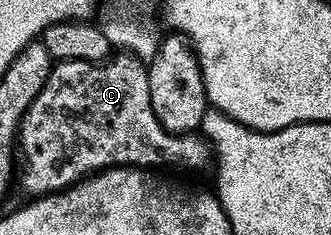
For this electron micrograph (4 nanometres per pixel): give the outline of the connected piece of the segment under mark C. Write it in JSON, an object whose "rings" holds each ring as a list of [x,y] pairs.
{"rings":[[[132,54],[110,55],[109,59],[92,64],[86,60],[59,60],[49,72],[43,90],[27,106],[17,129],[19,145],[19,184],[26,197],[47,196],[78,184],[94,172],[107,168],[156,169],[156,164],[178,164],[181,168],[205,168],[211,164],[209,141],[200,134],[175,136],[155,118],[151,110],[149,70]]]}

